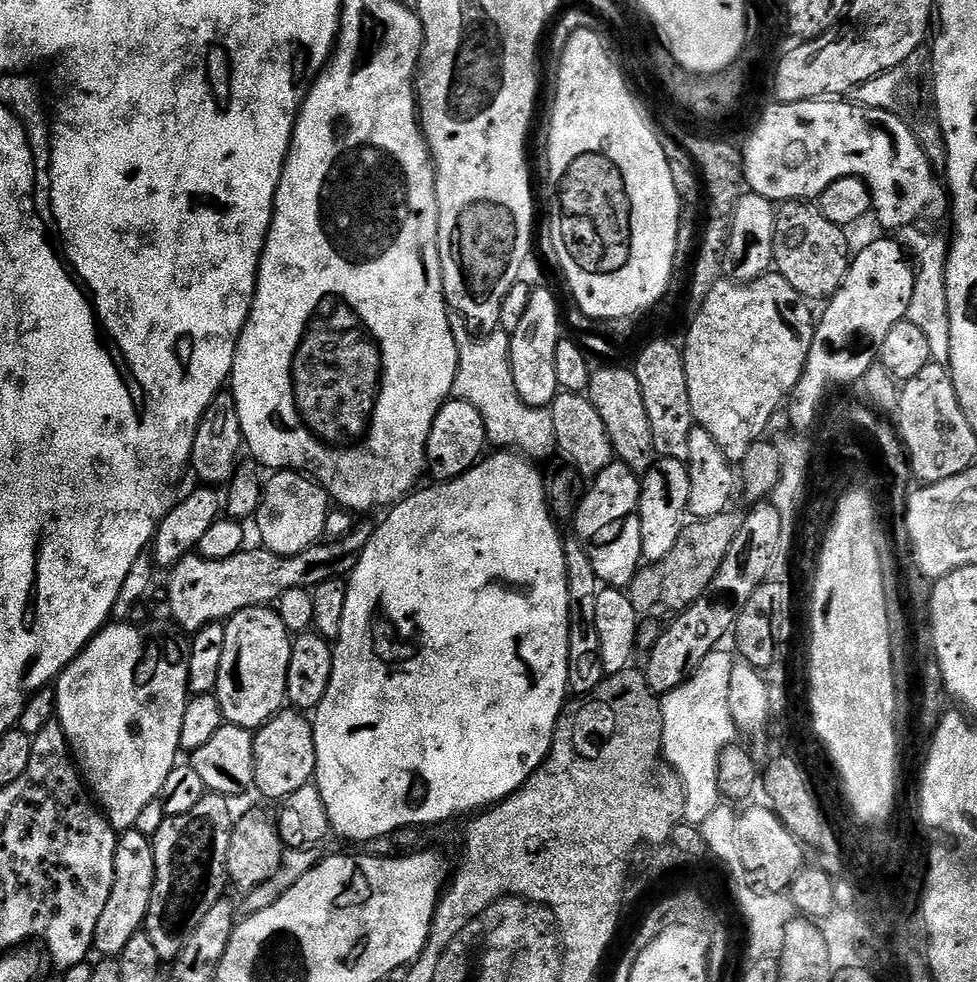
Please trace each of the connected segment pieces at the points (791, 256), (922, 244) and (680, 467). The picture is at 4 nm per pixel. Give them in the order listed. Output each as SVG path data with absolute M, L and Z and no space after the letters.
M789 200L776 208L774 268L805 300L831 300L846 278L849 263L850 253L843 227L824 217L815 203Z
M920 226L901 228L894 239L901 248L910 253L916 270L914 294L910 298L907 320L914 322L930 342L933 361L947 365L950 358L950 314L946 302L946 262L948 261L949 241L940 236L927 236Z
M657 459L652 469L643 473L640 480L640 533L642 534L642 557L648 564L656 564L670 550L686 527L688 503L690 502L690 474L683 460Z

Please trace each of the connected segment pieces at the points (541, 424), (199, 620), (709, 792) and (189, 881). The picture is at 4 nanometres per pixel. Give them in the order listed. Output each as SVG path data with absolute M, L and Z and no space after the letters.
M459 314L449 315L448 321L458 346L458 374L454 378L452 396L470 402L470 406L482 414L489 445L500 450L519 452L533 462L548 460L552 455L555 457L558 449L551 411L522 402L518 386L514 386L514 370L510 366L511 335L497 330L479 336Z
M358 526L341 540L314 544L302 550L302 554L293 556L276 556L263 546L249 547L225 560L208 560L199 554L184 556L170 569L172 577L166 581L169 590L167 611L172 611L175 627L195 634L211 624L226 622L247 608L275 605L286 590L311 590L327 580L347 577L354 570L369 535L369 529Z
M717 650L706 654L688 681L674 690L663 693L660 700L662 714L662 753L670 767L684 783L682 816L694 826L706 822L716 807L722 804L718 766L720 756L737 739L738 729L730 714L730 674L737 661L731 651Z
M206 794L194 810L181 816L170 816L164 819L161 829L151 837L156 863L156 881L150 898L150 910L144 920L143 931L148 933L150 942L154 942L154 950L158 950L161 962L171 962L182 954L182 950L190 942L194 930L202 926L202 918L210 914L210 910L225 895L224 888L228 884L228 851L230 850L231 827L224 820L231 821L232 808L229 797Z

